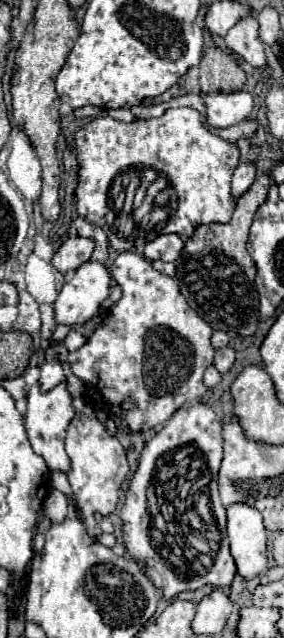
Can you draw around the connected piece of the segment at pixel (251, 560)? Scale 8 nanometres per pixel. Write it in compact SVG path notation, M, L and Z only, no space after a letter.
M232 503L228 507L228 539L238 575L252 579L266 569L266 529L258 509Z

